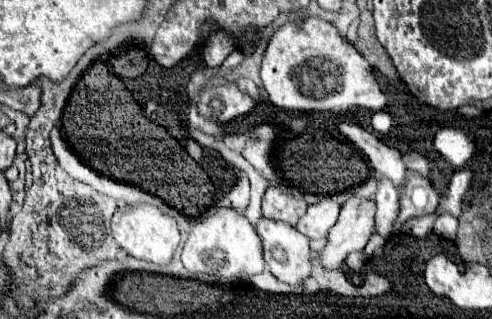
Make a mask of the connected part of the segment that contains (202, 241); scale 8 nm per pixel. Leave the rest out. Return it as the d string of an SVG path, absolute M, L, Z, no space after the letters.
M234 165L233 167L230 169L235 172L237 180L235 185L225 194L226 200L231 203L232 209L221 207L213 215L203 217L201 221L197 221L191 227L189 237L183 245L181 261L183 261L185 269L189 269L191 273L219 275L219 277L227 277L227 279L231 279L231 277L241 277L243 279L246 277L252 283L251 277L261 273L261 271L270 271L265 261L263 261L261 239L259 239L255 227L245 217L250 200L249 179L244 171Z

